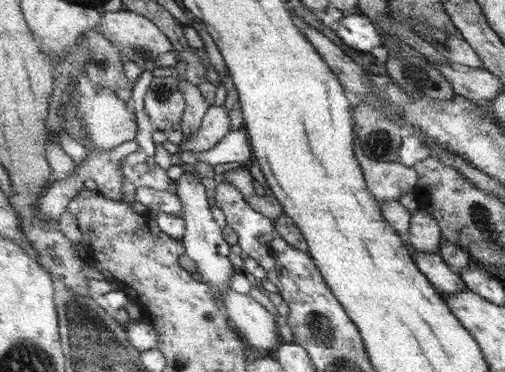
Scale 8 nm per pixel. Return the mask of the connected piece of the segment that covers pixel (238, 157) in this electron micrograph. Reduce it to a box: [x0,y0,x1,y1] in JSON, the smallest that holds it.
[184,129,255,169]

